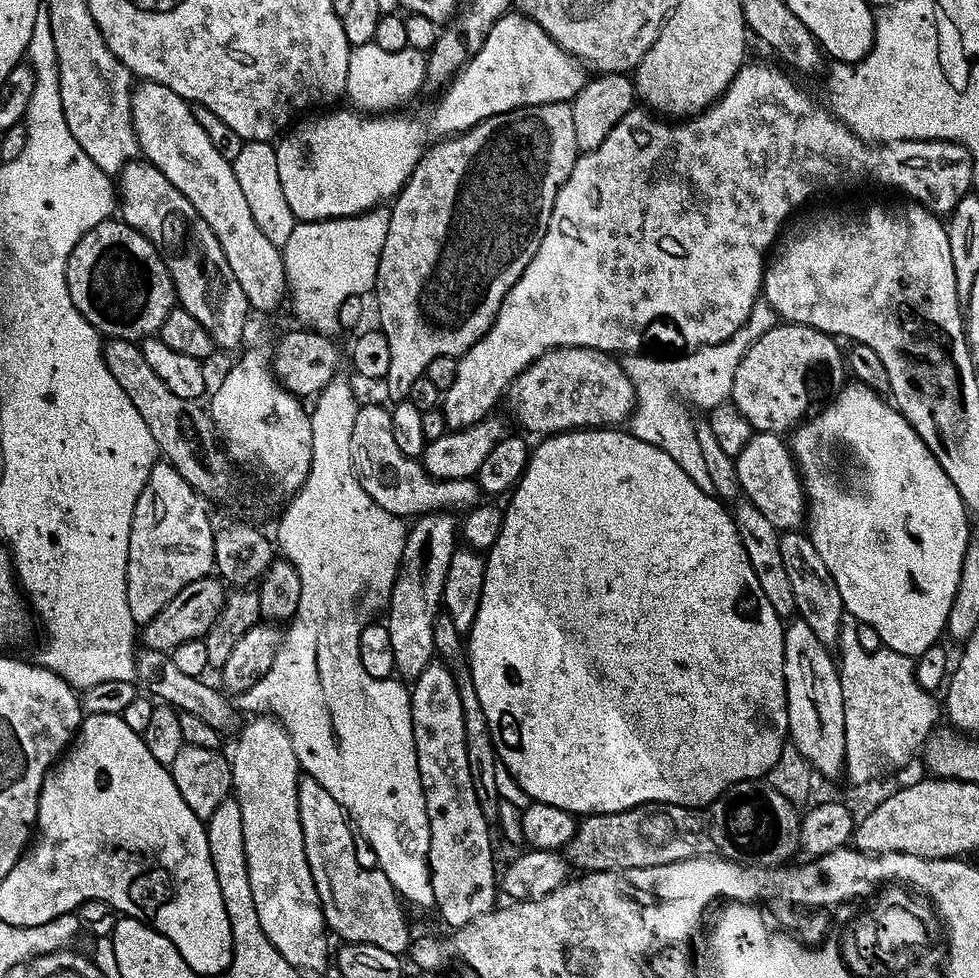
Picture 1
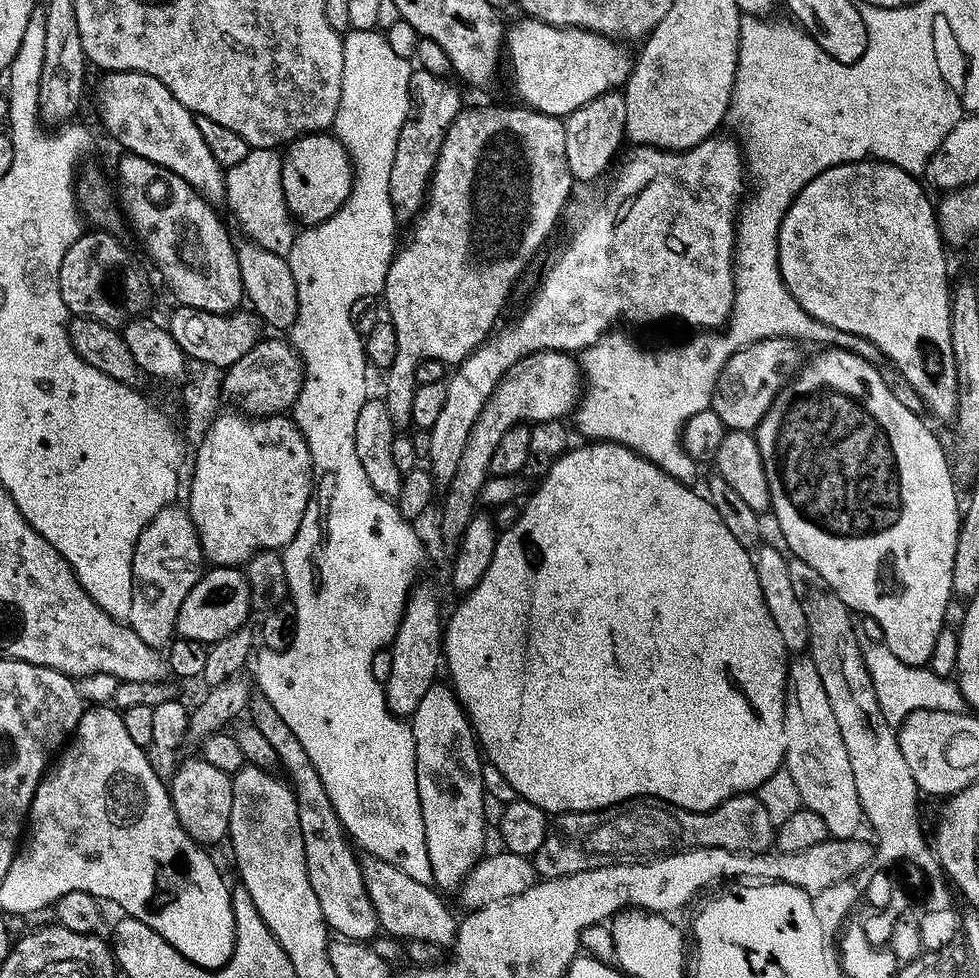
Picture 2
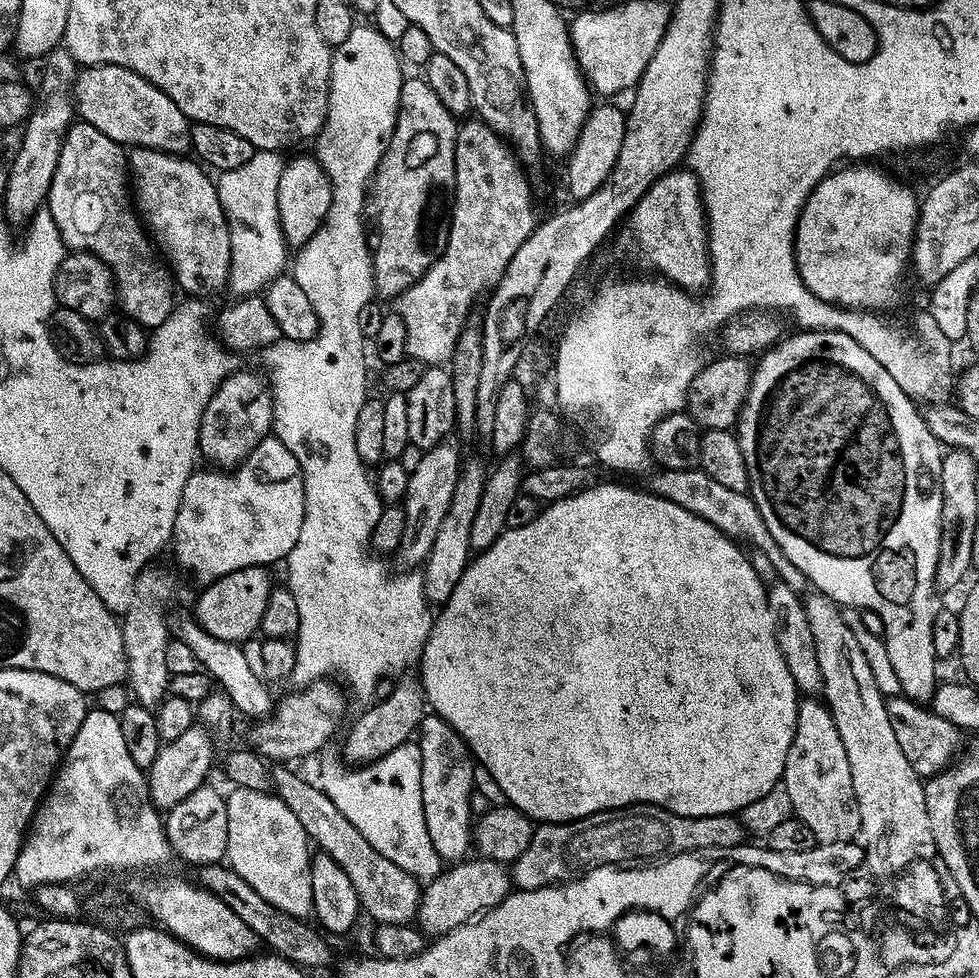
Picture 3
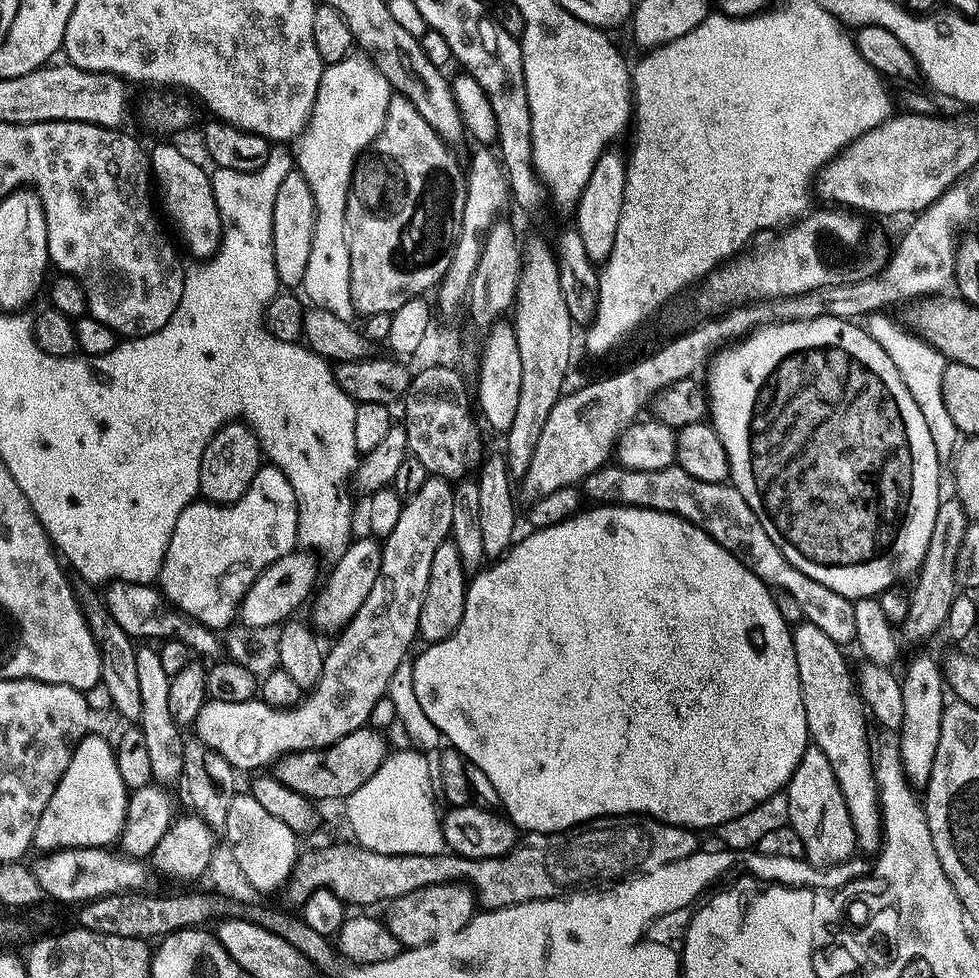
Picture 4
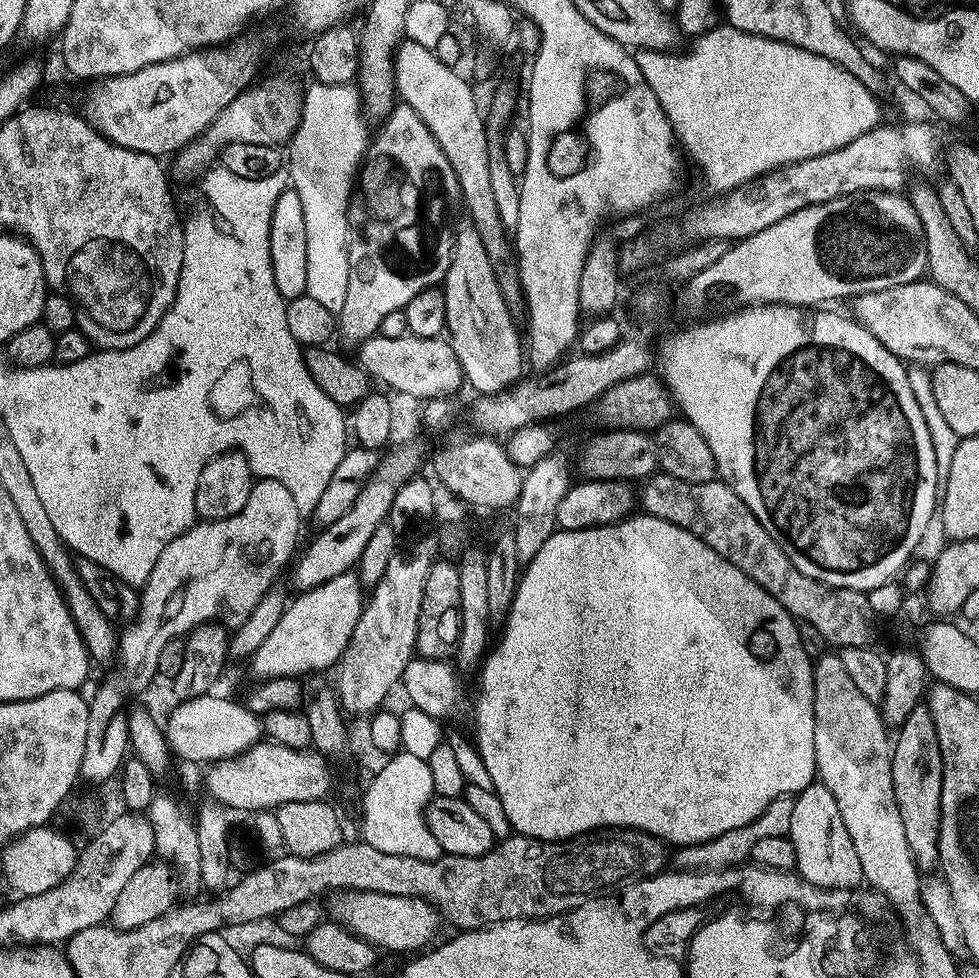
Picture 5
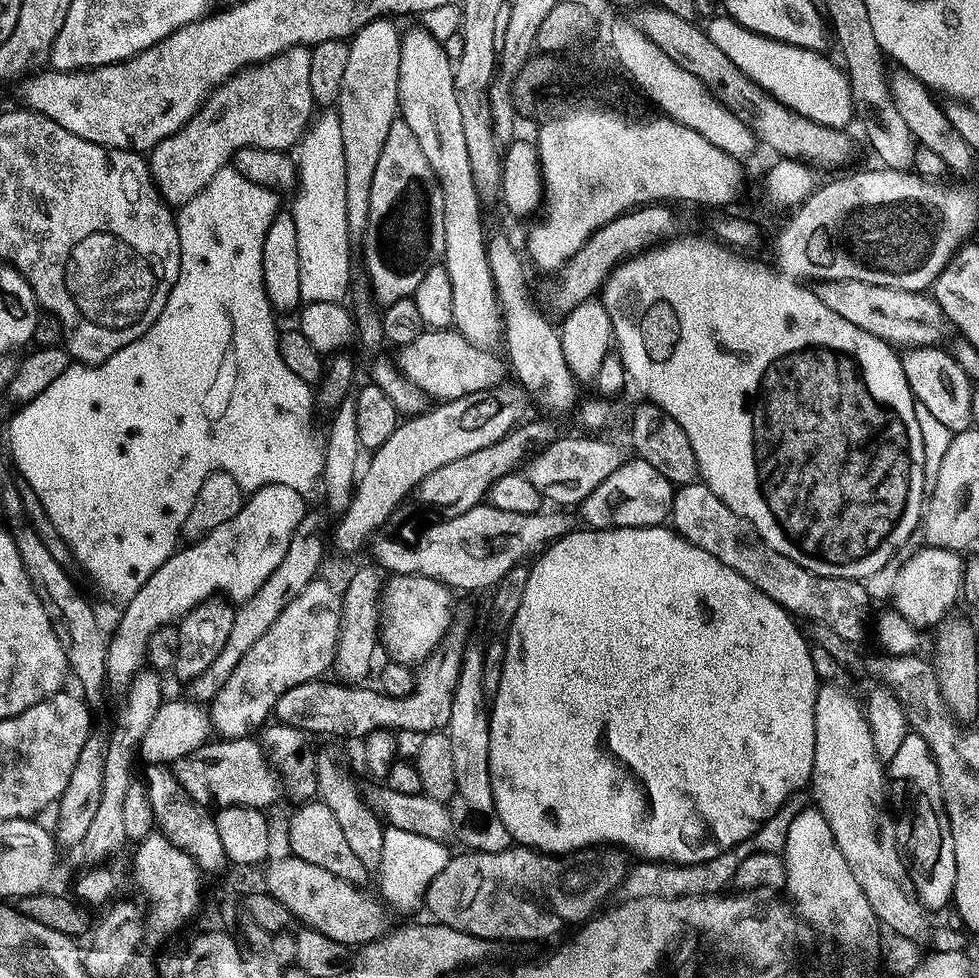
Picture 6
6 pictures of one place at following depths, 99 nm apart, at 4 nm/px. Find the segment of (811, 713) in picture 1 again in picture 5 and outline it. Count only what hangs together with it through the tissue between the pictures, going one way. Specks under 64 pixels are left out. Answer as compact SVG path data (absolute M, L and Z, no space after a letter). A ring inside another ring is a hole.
M813 782L795 793L792 802L786 816L786 835L794 846L795 871L798 875L816 888L851 890L857 887L864 878L862 862L858 862L850 834L846 834L838 802L834 802L834 794L830 794L826 785Z

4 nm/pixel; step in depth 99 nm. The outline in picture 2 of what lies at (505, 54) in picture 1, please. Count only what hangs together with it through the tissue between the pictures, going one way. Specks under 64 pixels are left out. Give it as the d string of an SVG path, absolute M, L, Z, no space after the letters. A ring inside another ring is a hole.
M520 18L516 25L506 32L506 64L512 67L512 80L516 83L516 92L527 107L535 108L548 116L567 118L578 106L598 98L604 92L619 89L632 73L633 57L628 56L627 47L617 41L600 36L597 32L588 32L584 28L555 28L552 24L543 24L535 18ZM309 134L291 141L286 151L280 170L284 191L282 200L286 208L304 226L320 224L331 218L352 192L353 164L347 150L332 134Z

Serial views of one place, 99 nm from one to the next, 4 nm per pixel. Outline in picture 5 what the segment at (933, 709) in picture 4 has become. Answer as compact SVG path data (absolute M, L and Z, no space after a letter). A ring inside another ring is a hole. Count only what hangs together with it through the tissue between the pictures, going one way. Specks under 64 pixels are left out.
M916 707L914 712L910 714L910 718L906 718L906 722L902 722L902 726L895 733L891 750L894 794L898 802L898 810L902 814L902 826L906 830L906 842L910 846L912 857L916 860L918 869L935 869L940 859L940 799L942 798L944 771L942 770L942 754L938 746L938 730L934 730L934 718L930 718L928 707Z

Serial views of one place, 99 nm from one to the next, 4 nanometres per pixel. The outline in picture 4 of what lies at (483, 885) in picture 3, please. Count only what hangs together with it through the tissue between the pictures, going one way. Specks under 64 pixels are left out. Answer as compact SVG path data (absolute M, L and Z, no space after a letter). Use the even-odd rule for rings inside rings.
M467 883L435 884L422 886L422 890L410 890L410 894L402 894L391 901L386 917L386 925L390 933L404 948L426 946L446 934L454 934L469 924L478 908L476 893Z

